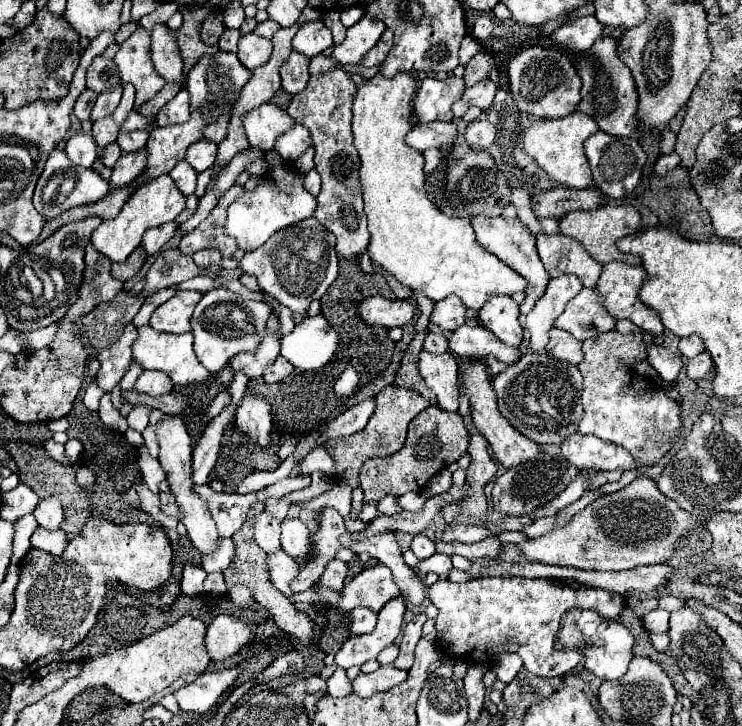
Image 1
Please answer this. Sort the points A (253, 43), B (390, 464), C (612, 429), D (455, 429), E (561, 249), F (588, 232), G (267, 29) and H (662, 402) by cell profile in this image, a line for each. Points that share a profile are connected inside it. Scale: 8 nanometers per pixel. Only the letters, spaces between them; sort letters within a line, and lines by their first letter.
A
B D
C H
E
F
G

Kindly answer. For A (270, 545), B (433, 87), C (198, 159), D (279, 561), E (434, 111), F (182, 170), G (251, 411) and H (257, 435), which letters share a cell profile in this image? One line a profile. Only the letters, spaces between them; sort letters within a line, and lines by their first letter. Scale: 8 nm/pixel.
A
B E
C
D
F
G H

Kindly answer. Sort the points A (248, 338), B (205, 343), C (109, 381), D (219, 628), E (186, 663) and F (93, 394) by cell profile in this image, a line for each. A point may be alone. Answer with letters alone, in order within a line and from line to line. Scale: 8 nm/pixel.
A B
C
D
E
F

